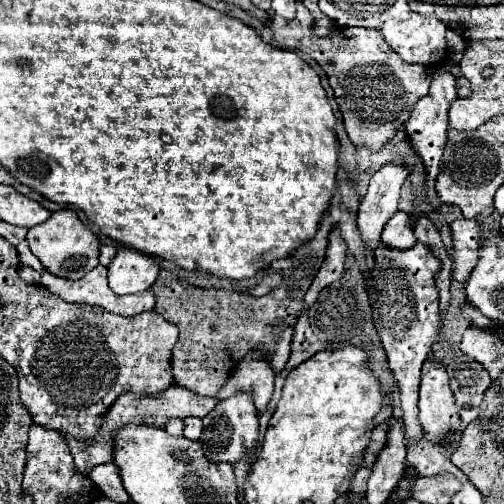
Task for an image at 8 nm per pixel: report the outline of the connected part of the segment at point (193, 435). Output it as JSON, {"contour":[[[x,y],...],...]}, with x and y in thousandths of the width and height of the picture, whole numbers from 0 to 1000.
{"contour":[[[371,827],[367,835],[367,851],[363,851],[363,863],[371,867],[371,871],[383,871],[383,875],[391,875],[395,871],[395,863],[399,863],[399,831],[391,831],[391,827]]]}

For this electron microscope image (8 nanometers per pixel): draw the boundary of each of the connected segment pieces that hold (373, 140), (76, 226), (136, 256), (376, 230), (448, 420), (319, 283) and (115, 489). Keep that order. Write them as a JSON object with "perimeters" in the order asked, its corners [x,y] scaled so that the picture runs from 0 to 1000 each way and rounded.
{"perimeters":[[[[589,6],[589,38],[565,42],[534,22],[526,54],[538,58],[550,93],[609,105],[637,129],[681,228],[685,260],[704,292],[728,292],[732,300],[760,296],[760,288],[812,236],[819,208],[851,181],[859,137],[796,121],[748,58],[685,54],[657,62],[645,73],[629,73],[621,65],[625,34],[597,6]]],[[[141,415],[109,419],[89,442],[69,446],[69,454],[58,454],[54,478],[65,506],[81,518],[85,534],[109,550],[149,558],[169,550],[181,534],[196,526],[196,474],[177,450],[157,438],[153,423]]],[[[240,490],[216,526],[216,569],[232,585],[256,585],[296,573],[315,542],[315,526],[304,510]]],[[[796,319],[768,323],[732,359],[732,379],[716,395],[708,450],[724,482],[724,506],[740,506],[748,486],[756,486],[756,458],[764,438],[788,423],[792,379],[808,351],[808,335]]],[[[859,704],[847,708],[835,740],[831,835],[855,875],[875,875],[891,859],[911,859],[915,847],[887,736]]],[[[661,450],[657,470],[653,470],[653,490],[649,490],[649,510],[645,510],[629,550],[621,554],[613,577],[605,581],[605,613],[629,597],[641,569],[649,569],[653,562],[661,562],[677,550],[681,522],[685,522],[685,498],[688,498],[688,490],[685,490],[685,478],[673,470],[673,450]]],[[[208,919],[208,923],[185,927],[177,946],[208,986],[216,986],[216,990],[224,990],[232,998],[256,998],[260,994],[252,974],[244,970],[240,946],[232,942],[232,927],[224,927],[224,919]]]]}

